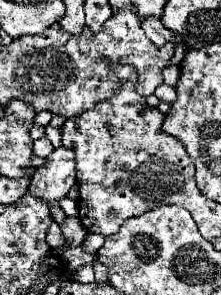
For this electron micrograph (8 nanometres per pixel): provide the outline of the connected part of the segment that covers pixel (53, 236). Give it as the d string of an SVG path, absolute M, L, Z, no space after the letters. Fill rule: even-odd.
M53 220L51 224L49 224L49 228L47 228L47 244L51 246L51 248L59 248L59 246L63 246L63 234L61 234L61 228L59 228L59 224Z

